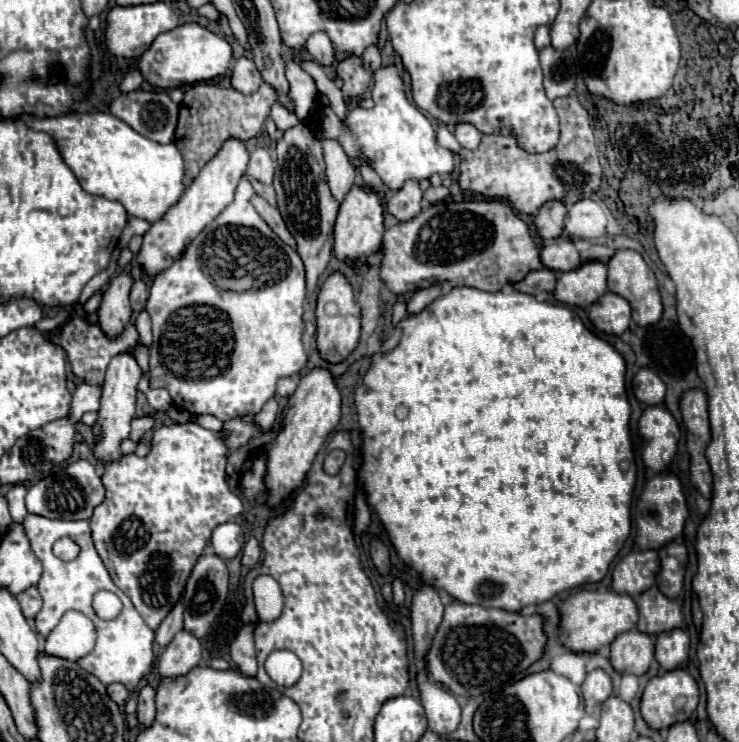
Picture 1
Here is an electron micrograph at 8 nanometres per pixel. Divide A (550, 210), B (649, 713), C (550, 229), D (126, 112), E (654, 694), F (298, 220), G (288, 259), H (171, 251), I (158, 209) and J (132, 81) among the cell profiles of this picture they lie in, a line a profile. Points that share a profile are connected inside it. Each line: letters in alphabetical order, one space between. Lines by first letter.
A C
B E
D
F
G
H
I
J

